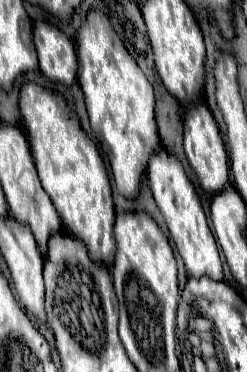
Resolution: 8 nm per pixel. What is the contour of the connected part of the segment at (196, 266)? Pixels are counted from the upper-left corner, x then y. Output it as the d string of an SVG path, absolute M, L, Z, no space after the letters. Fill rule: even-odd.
M161 149L157 155L153 155L149 161L149 167L147 167L147 177L149 177L149 187L153 191L155 203L161 209L165 223L167 223L167 229L171 233L171 239L173 239L173 243L175 243L175 247L185 263L187 275L191 275L191 277L207 275L213 281L221 281L223 271L221 271L217 243L215 243L213 233L207 225L207 219L205 219L203 207L199 203L199 197L195 193L195 187L187 179L179 161L175 161L175 155L171 155L171 153L167 155L165 149Z

